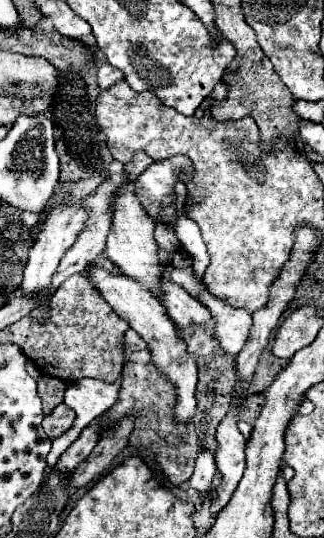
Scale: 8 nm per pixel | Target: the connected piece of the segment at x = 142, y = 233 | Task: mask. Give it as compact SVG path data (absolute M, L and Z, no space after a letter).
M131 177L121 189L117 189L113 199L113 221L111 231L107 235L107 257L121 269L121 273L129 275L137 283L145 285L153 295L159 295L161 283L163 283L163 269L157 259L157 243L153 239L155 221L143 211L143 205L139 203L139 197L135 195L135 179Z

